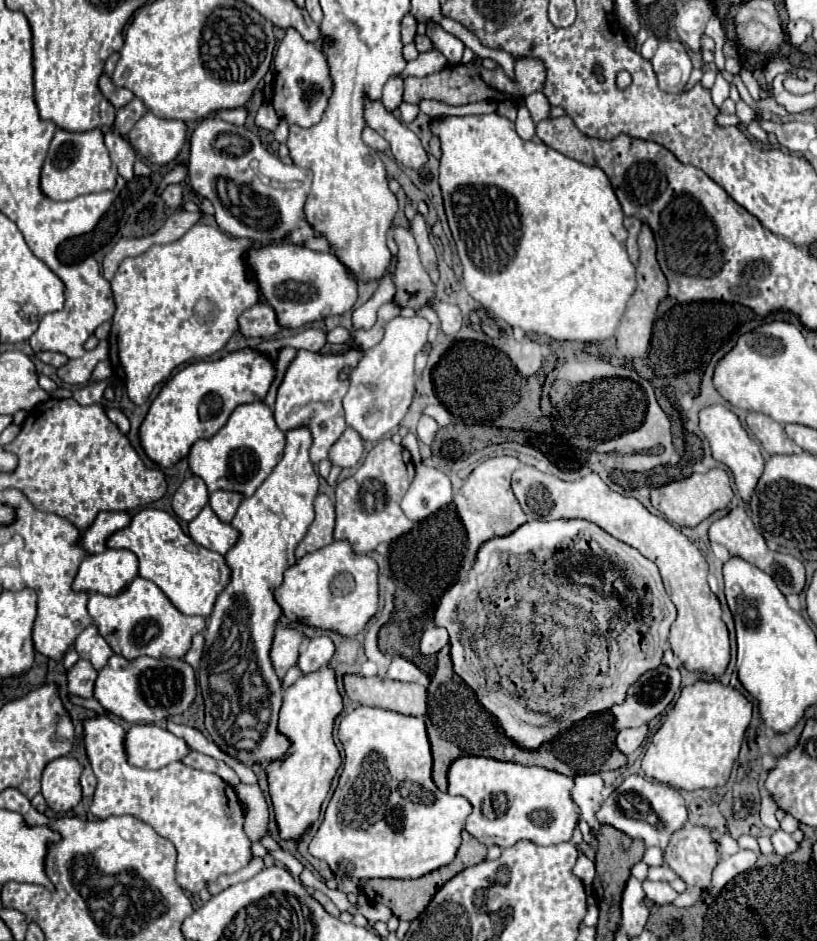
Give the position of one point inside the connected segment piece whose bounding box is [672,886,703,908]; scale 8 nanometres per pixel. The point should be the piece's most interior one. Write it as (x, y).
(688, 898)

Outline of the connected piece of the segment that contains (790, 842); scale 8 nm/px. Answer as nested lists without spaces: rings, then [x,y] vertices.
[[[783,830],[773,832],[771,842],[773,842],[775,852],[777,852],[777,854],[781,854],[781,856],[787,856],[787,854],[791,854],[791,852],[797,848],[797,842],[795,842],[787,832],[783,832]]]

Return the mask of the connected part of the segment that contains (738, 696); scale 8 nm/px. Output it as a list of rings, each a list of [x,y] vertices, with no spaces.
[[[697,680],[681,690],[673,710],[651,738],[643,756],[645,774],[683,790],[723,786],[729,780],[751,716],[753,704],[737,688],[723,686],[719,680]]]

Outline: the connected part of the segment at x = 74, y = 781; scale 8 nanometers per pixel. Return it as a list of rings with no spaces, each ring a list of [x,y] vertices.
[[[61,756],[51,760],[43,770],[41,794],[55,814],[67,814],[81,802],[79,776],[83,768],[73,756]]]

